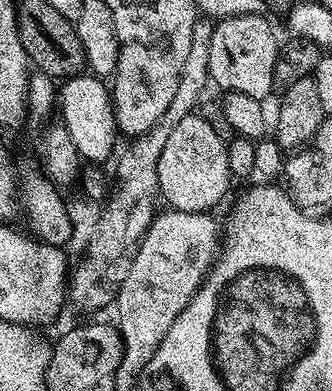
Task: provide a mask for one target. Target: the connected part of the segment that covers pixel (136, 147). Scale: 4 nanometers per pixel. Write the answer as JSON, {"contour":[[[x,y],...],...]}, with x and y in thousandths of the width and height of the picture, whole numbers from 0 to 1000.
{"contour":[[[605,43],[587,54],[569,143],[557,148],[545,212],[533,212],[533,233],[521,243],[521,263],[509,263],[509,284],[497,284],[491,307],[473,312],[446,340],[404,353],[386,368],[395,373],[370,394],[355,394],[358,425],[346,432],[346,453],[358,460],[358,476],[346,483],[346,506],[289,560],[274,619],[262,627],[262,650],[229,688],[223,680],[208,708],[211,777],[226,777],[250,801],[286,801],[319,780],[322,788],[343,783],[346,762],[358,757],[358,729],[377,724],[377,703],[389,703],[389,683],[401,683],[413,632],[473,542],[467,512],[476,517],[485,504],[473,414],[485,409],[497,355],[509,355],[509,335],[536,309],[590,286],[602,266],[599,246],[608,243],[611,225],[630,217],[630,113],[645,66],[633,46]]]}

